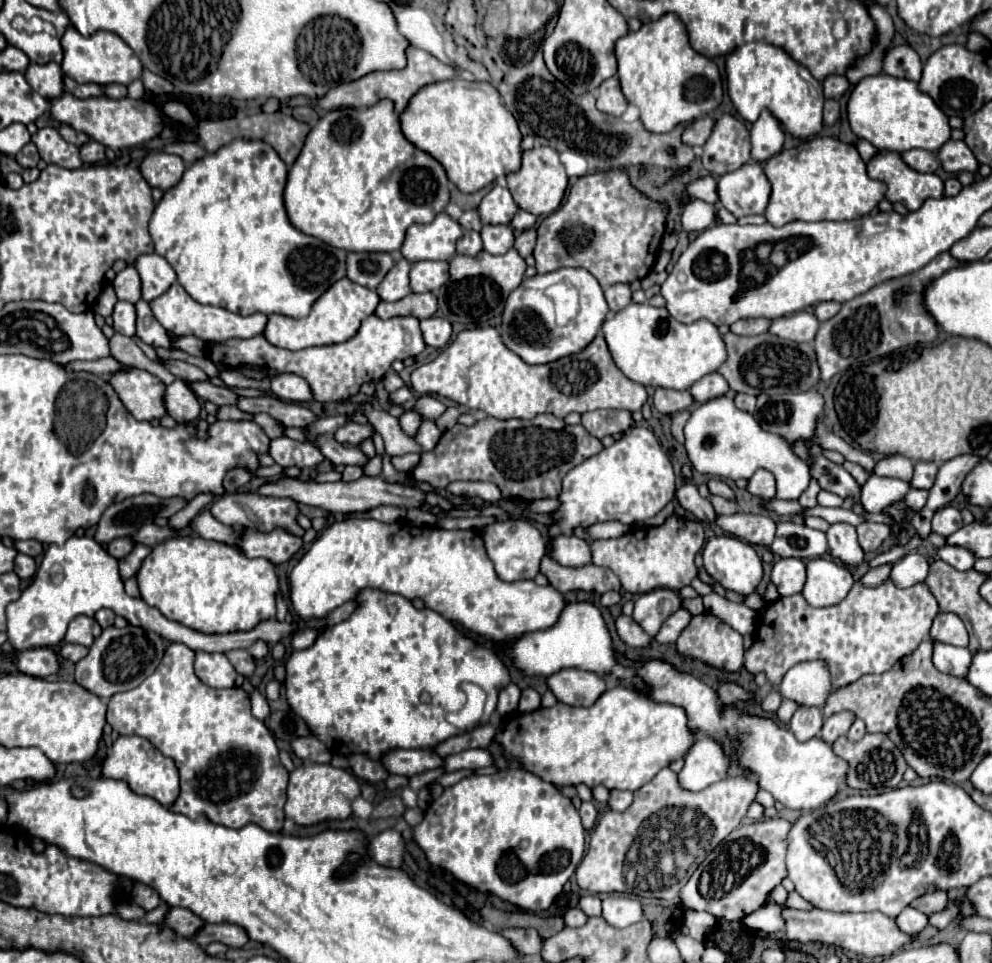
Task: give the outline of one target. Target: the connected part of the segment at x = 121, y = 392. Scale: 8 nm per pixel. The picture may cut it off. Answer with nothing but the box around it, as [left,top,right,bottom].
[109,368,167,420]

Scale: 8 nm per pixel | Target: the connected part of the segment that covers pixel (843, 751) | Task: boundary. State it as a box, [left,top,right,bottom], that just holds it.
[833,734,907,790]

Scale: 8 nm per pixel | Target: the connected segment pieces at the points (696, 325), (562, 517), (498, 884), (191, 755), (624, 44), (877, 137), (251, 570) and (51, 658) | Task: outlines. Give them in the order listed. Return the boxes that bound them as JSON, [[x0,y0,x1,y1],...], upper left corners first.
[[603,302,727,390],[549,426,675,536],[413,766,585,912],[107,642,289,832],[615,14,723,132],[847,74,951,152],[137,536,279,634],[13,648,59,678]]

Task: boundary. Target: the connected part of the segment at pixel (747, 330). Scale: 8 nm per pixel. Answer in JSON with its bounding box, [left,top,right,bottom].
[731,318,771,336]

